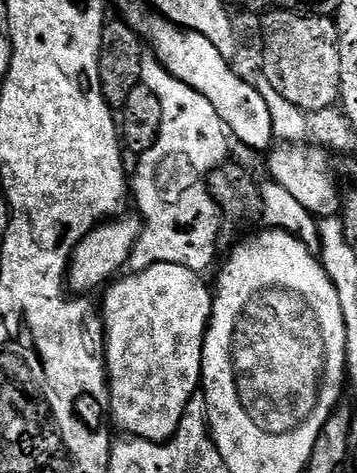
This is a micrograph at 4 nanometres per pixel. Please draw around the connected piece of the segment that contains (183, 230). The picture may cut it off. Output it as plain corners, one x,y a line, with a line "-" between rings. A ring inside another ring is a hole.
155,58
142,62
140,82
158,94
162,102
162,126
154,146
139,153
136,177
130,180
130,192
136,195
143,228
133,247
130,264
133,269
155,264
177,264
201,274
207,273
216,256
216,201
208,190
206,177
217,167
216,148
224,144
226,129
222,118
198,90
186,86
168,73

